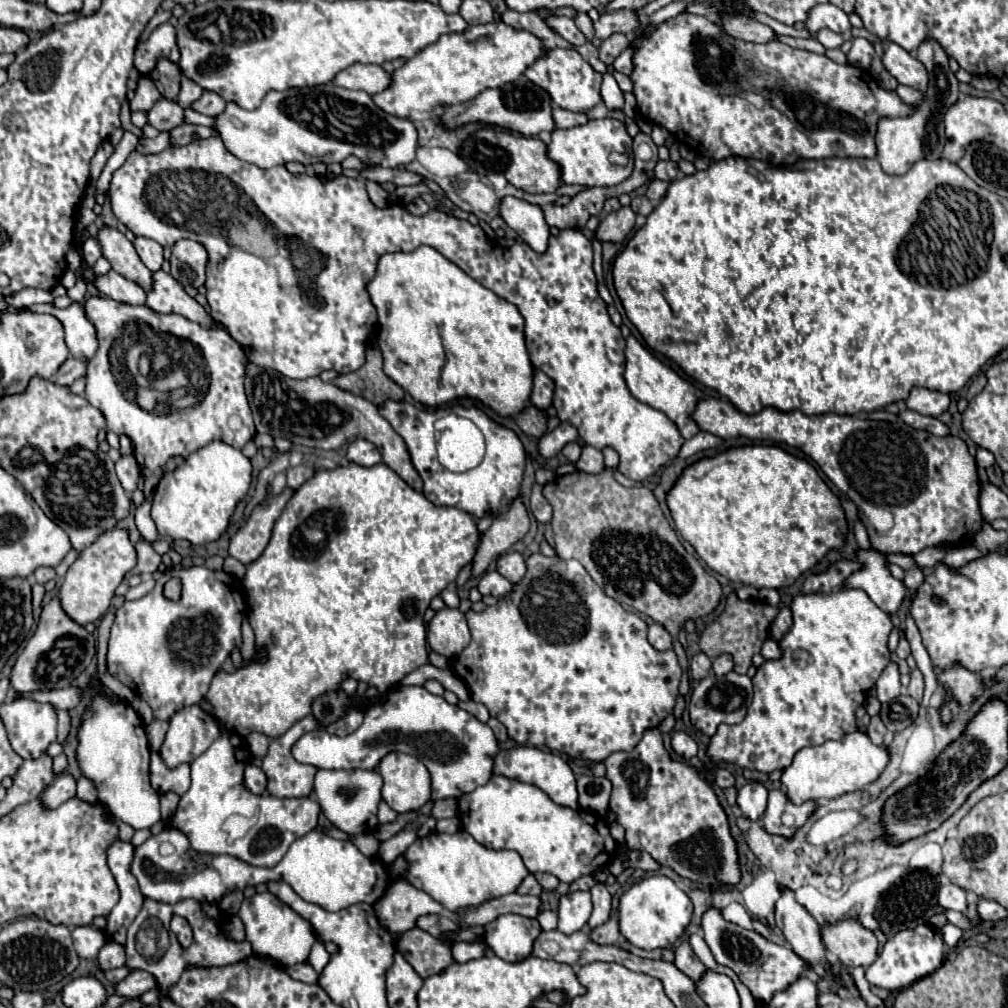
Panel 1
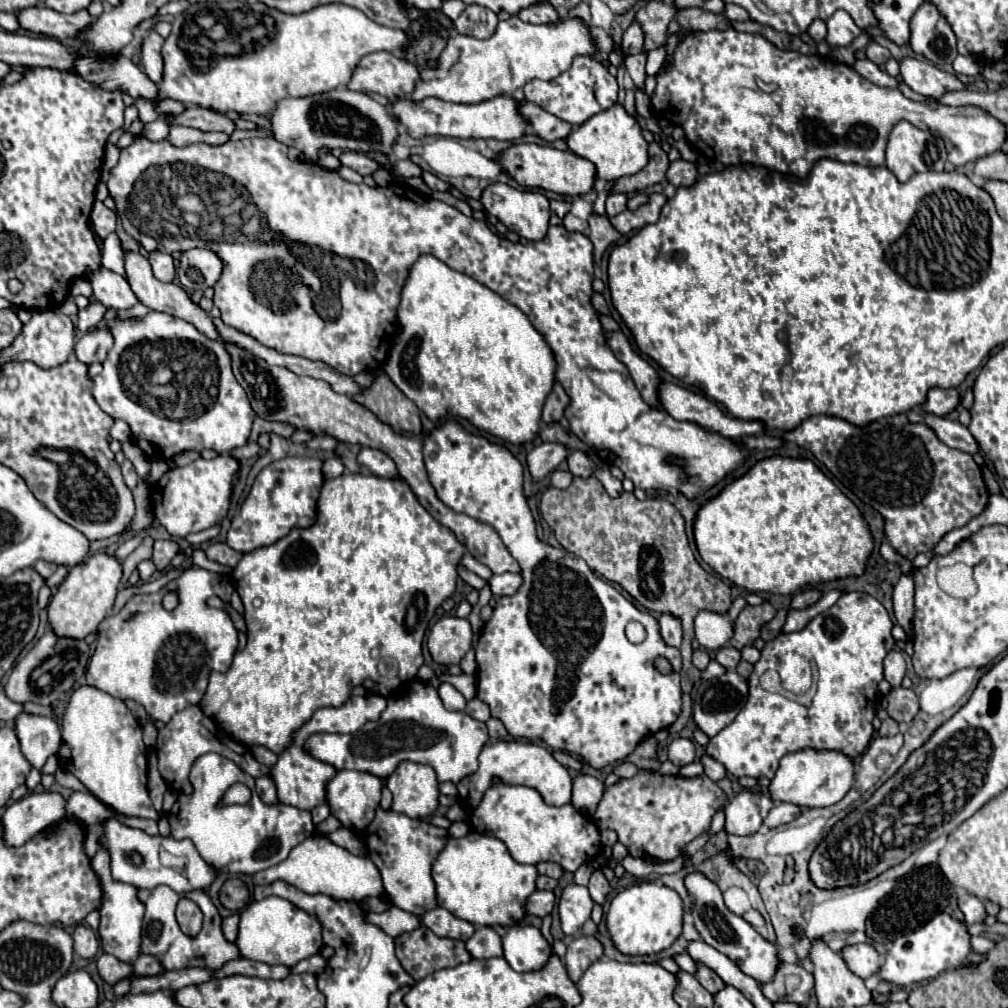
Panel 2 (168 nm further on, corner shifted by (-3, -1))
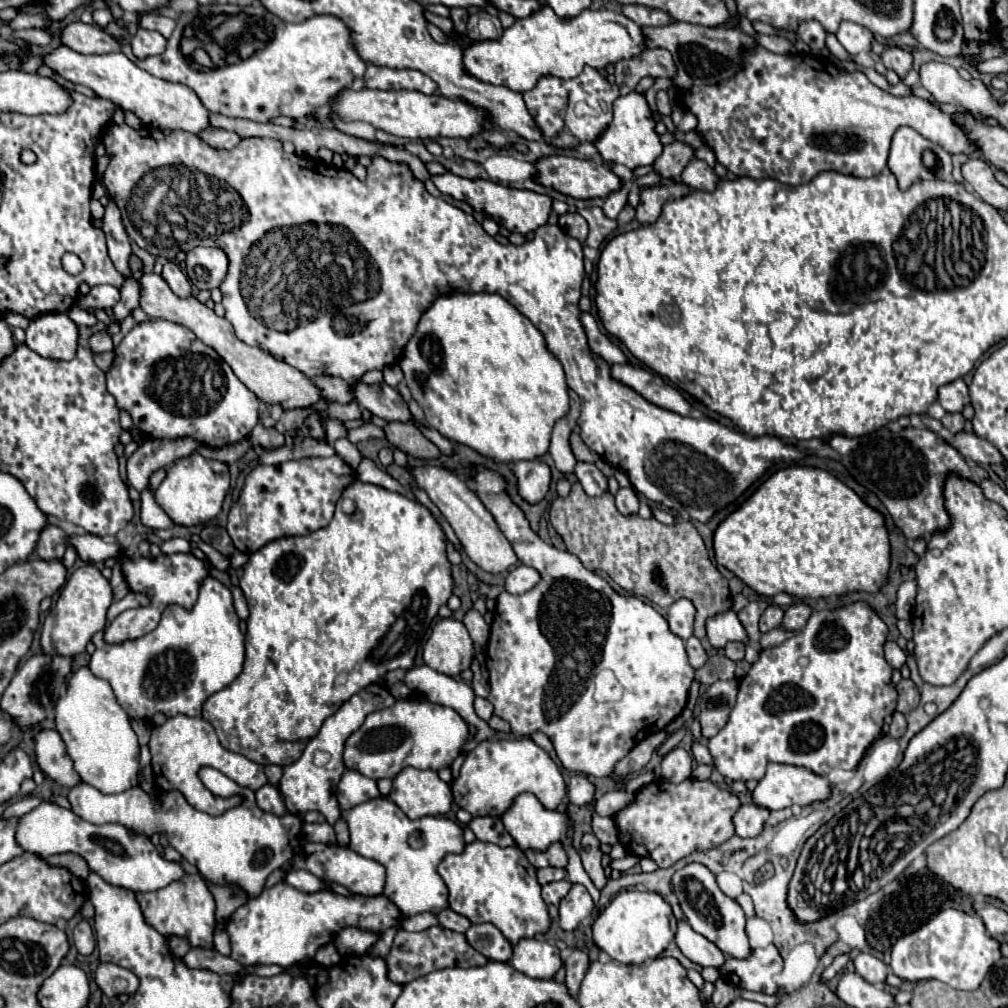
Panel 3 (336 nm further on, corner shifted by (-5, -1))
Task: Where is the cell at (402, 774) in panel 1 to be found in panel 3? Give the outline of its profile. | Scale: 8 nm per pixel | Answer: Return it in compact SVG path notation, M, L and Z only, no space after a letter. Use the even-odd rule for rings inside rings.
M406 767L402 769L396 777L394 777L394 785L392 791L388 795L410 819L420 819L426 815L444 815L450 811L452 805L452 791L450 785L444 783L436 771L432 769L414 769L414 767Z

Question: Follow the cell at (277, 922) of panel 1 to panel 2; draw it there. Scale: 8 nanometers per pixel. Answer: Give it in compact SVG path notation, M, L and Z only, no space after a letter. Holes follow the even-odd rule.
M266 897L252 901L242 913L238 923L236 947L242 957L262 961L268 965L292 967L298 961L320 953L322 949L322 925L316 915L292 905L282 897Z

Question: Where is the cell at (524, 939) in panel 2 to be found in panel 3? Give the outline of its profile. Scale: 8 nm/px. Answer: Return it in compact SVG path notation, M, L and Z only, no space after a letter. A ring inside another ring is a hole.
M520 939L514 945L510 963L514 969L534 979L552 979L562 965L560 951L540 939Z

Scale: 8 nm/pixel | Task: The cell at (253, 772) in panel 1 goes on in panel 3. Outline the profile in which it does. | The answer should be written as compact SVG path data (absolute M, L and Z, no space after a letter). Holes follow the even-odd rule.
M266 783L264 787L260 787L256 791L256 803L258 803L258 807L262 807L264 811L270 811L274 815L284 815L286 813L286 805L284 805L278 789L270 783Z

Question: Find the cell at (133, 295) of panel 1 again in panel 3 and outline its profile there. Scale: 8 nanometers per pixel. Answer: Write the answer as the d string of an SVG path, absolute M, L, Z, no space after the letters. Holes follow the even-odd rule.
M96 285L90 289L88 295L84 295L78 305L86 311L92 309L112 309L120 301L120 289L114 285Z

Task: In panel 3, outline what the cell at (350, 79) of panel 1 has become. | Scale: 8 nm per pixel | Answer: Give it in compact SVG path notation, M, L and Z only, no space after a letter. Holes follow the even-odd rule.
M372 63L364 73L364 83L370 89L412 89L426 95L436 91L436 83L416 69L390 69Z

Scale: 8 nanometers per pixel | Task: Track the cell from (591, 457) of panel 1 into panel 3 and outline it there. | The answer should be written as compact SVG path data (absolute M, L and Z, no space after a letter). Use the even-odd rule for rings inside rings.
M620 487L616 491L616 507L624 515L636 513L638 511L638 497L636 497L636 493L632 493L632 489L628 489L628 487Z

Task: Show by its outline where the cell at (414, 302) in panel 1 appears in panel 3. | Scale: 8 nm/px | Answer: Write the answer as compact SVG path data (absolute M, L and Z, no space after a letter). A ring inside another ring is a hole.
M440 293L422 313L398 365L426 421L450 441L464 443L494 461L542 457L548 451L554 423L568 411L568 383L562 365L550 355L546 339L530 319L498 293Z

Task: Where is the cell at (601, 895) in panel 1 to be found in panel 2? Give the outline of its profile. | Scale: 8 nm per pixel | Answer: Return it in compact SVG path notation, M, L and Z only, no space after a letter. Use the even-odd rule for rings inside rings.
M594 869L592 875L590 875L590 883L588 883L588 889L590 889L590 897L594 899L594 903L604 903L606 901L606 895L610 891L610 885L608 885L608 879L604 877L602 869Z

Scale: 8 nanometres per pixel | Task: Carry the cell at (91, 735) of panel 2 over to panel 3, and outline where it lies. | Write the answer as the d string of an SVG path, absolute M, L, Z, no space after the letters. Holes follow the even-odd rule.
M82 667L72 675L66 697L58 701L56 729L66 745L66 753L74 761L74 771L84 783L96 787L106 795L128 791L130 787L138 785L138 737L130 725L126 711L116 701L110 683L94 677L88 667Z

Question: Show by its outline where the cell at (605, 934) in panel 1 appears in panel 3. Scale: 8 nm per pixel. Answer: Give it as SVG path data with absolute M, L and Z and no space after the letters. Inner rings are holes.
M574 949L570 953L570 957L566 959L566 987L570 991L572 997L578 995L578 989L580 989L580 983L586 975L590 967L590 959L588 959L588 953L586 951L580 951L580 949Z

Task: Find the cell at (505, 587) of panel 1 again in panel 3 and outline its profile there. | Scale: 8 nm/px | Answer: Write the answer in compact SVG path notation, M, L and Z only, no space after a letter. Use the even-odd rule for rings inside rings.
M518 565L518 567L514 567L514 569L508 573L508 577L506 577L506 581L504 581L504 589L506 589L508 593L520 595L520 593L532 589L532 587L538 583L538 579L540 579L540 575L538 575L536 569L526 567L526 565Z

